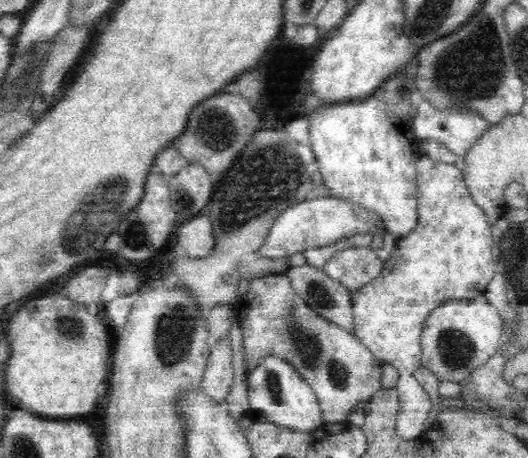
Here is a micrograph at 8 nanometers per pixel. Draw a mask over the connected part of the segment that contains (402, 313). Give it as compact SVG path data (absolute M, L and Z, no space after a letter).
M426 136L426 138L419 139L418 144L419 150L419 161L417 162L417 218L416 224L412 230L409 230L406 234L398 235L394 242L388 258L383 260L383 267L380 274L366 285L358 286L358 288L348 288L346 293L348 293L348 325L352 327L352 332L366 345L368 348L380 358L384 359L397 369L399 373L399 379L397 381L397 386L395 390L398 392L398 397L400 400L400 431L407 436L413 436L414 434L420 434L426 432L432 425L433 415L435 407L430 401L429 394L424 390L422 386L416 381L413 376L413 371L420 366L420 335L421 328L426 320L426 318L431 313L432 309L444 304L445 302L450 302L451 300L462 299L470 300L476 298L479 295L484 294L487 289L487 284L492 280L494 273L496 273L496 261L493 257L493 240L491 237L491 229L488 228L488 223L486 223L484 218L484 213L480 212L480 209L472 203L472 197L470 197L467 184L465 183L465 176L463 175L462 166L457 163L457 156L448 148L448 145L444 144L439 138L434 138L433 136Z

